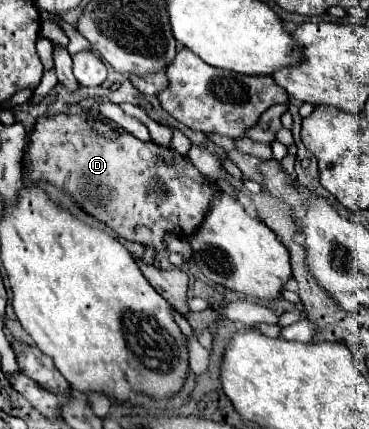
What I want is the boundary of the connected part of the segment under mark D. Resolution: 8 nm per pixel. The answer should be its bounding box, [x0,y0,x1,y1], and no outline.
[22,109,238,251]

